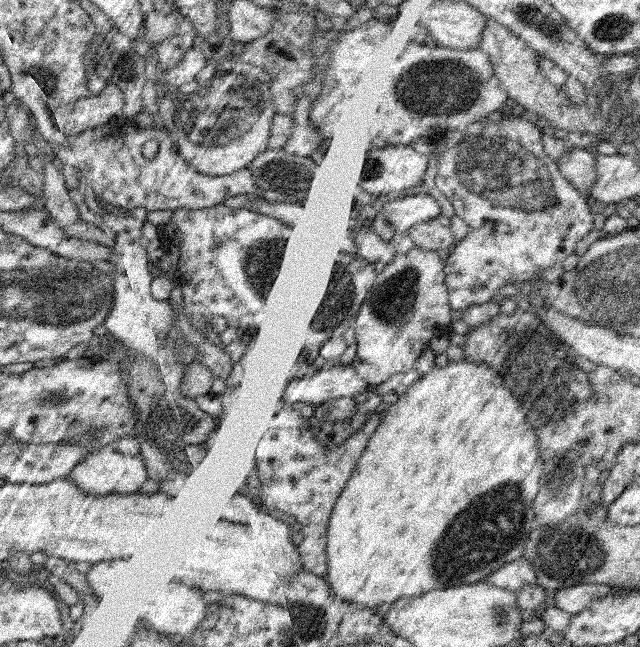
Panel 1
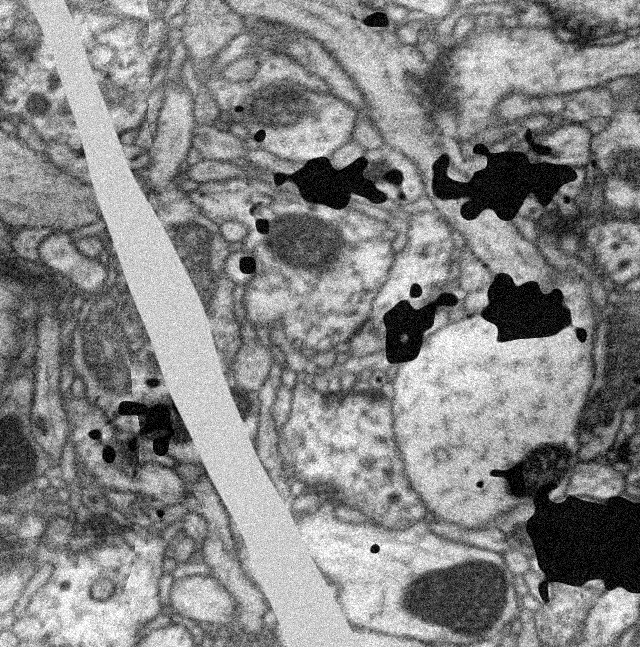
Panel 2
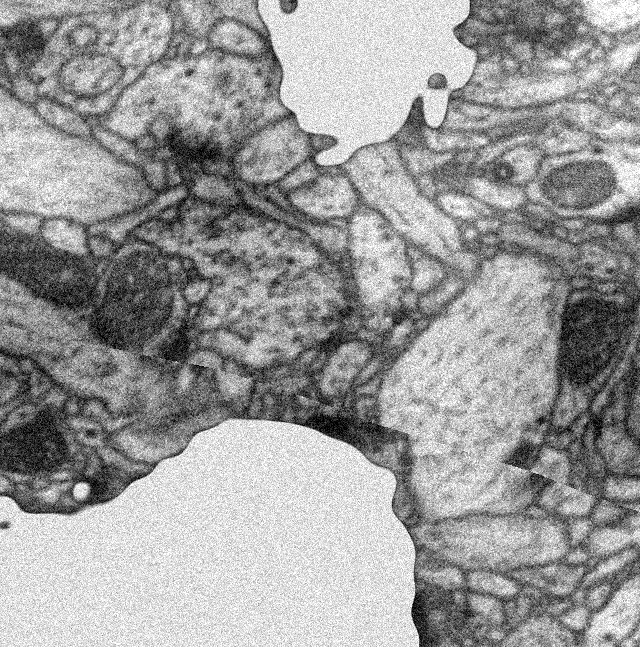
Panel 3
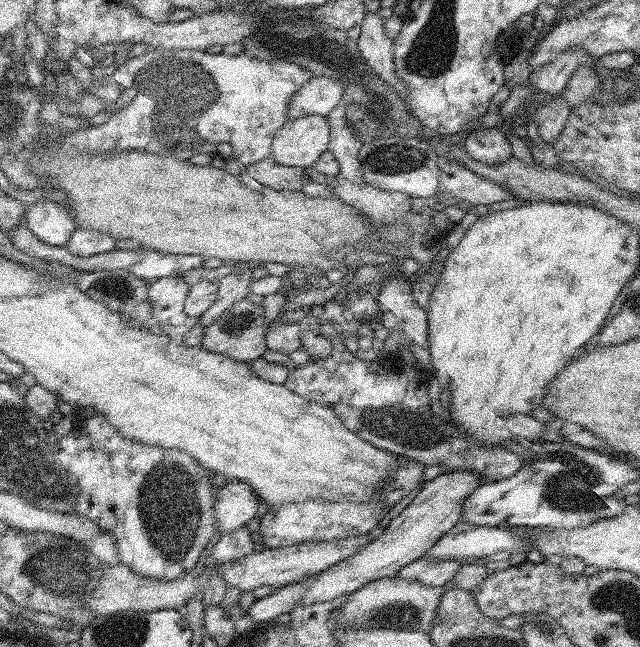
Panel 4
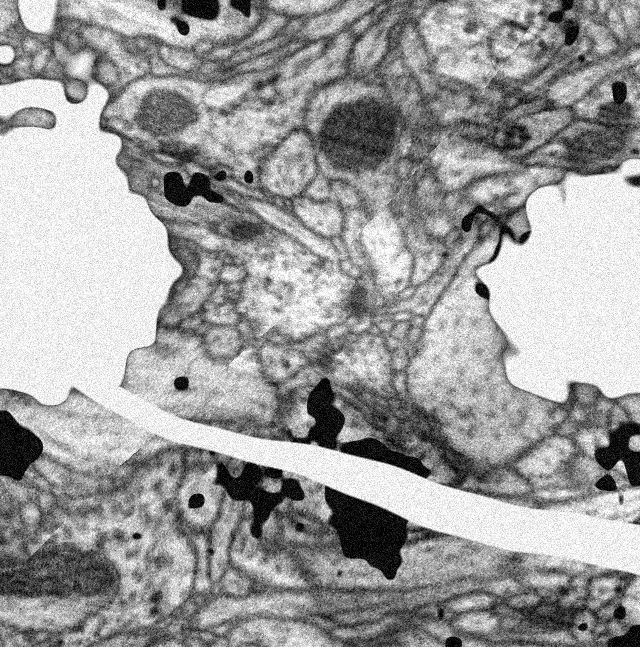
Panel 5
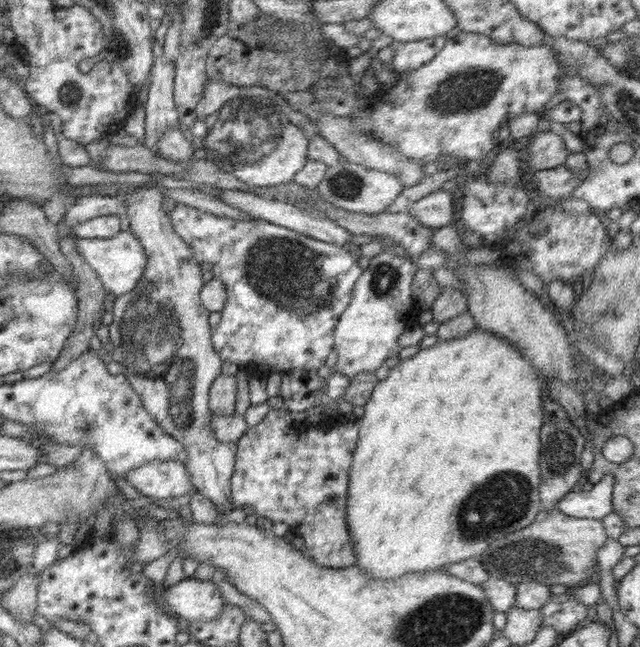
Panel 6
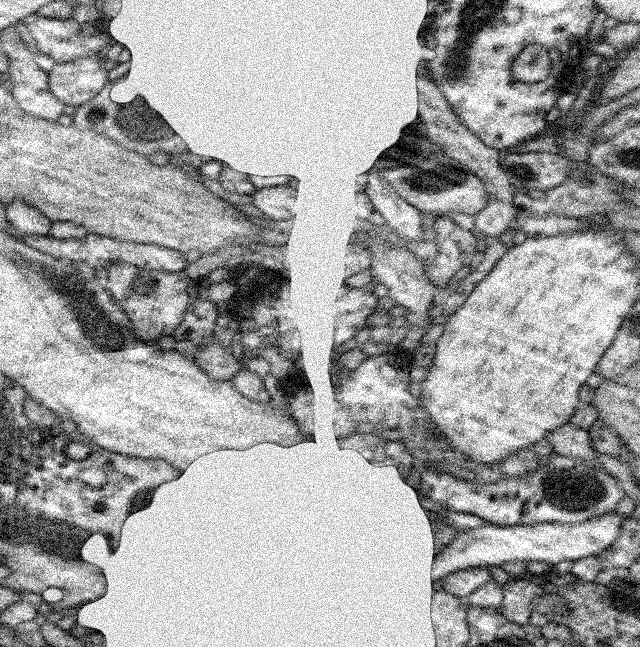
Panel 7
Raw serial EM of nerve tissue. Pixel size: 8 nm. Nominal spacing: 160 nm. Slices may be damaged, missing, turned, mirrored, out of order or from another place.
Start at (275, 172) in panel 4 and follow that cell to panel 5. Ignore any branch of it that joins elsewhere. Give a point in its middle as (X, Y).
(327, 220)

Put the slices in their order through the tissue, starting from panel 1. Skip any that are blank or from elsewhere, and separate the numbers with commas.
1, 6, 2, 3, 5, 7, 4

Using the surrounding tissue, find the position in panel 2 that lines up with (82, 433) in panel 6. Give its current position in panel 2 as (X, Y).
(46, 451)

